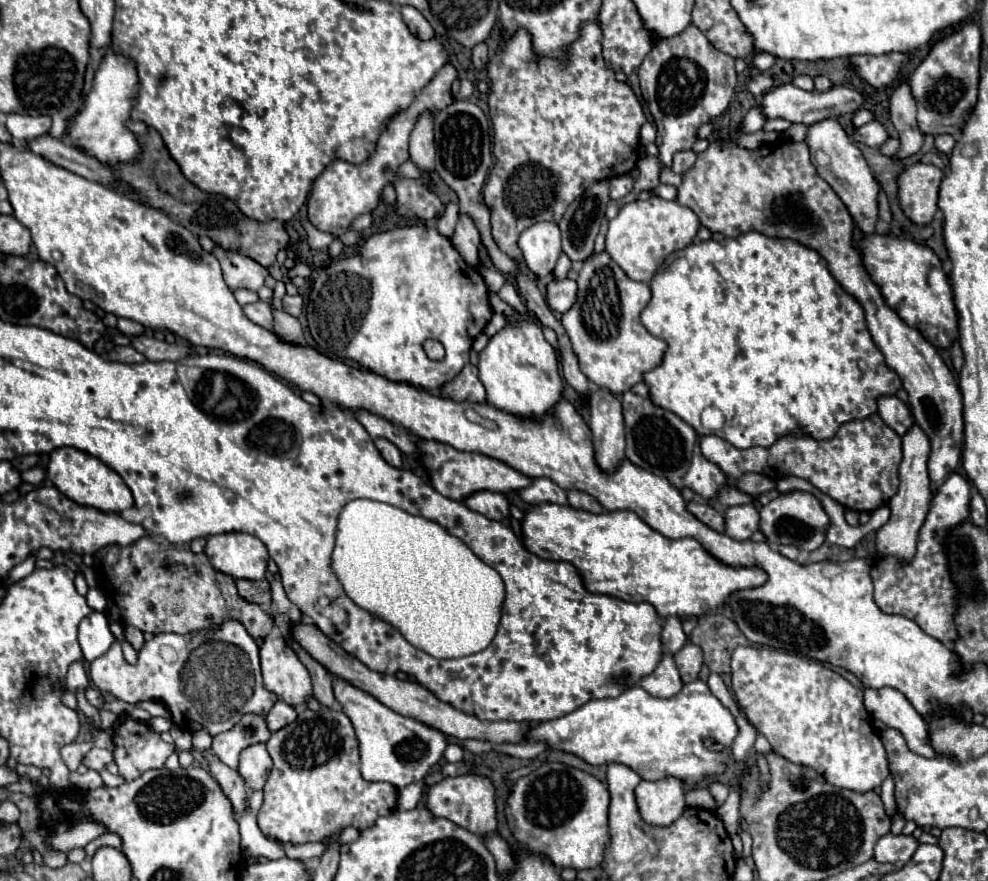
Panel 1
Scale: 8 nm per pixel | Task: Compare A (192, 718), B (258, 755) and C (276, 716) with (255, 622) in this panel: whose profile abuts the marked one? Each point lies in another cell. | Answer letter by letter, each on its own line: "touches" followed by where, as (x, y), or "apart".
A: touches (210, 627)
B: apart
C: apart

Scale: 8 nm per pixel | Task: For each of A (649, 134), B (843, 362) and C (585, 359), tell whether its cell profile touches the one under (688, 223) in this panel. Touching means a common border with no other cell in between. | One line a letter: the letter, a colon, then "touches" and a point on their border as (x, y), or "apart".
A: apart
B: touches (668, 256)
C: touches (623, 269)

